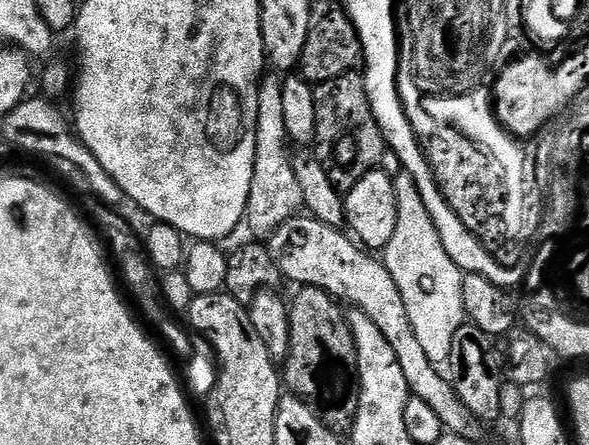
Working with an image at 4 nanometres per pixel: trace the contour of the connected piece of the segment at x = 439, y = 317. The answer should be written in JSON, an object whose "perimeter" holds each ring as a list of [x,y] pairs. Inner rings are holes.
{"perimeter":[[[406,176],[395,179],[394,185],[396,231],[384,250],[384,263],[388,274],[392,274],[392,282],[400,286],[400,298],[404,298],[412,330],[416,330],[416,338],[424,349],[424,358],[435,366],[446,366],[452,354],[452,338],[456,338],[456,330],[467,323],[464,298],[460,298],[464,274],[444,251],[444,242],[440,242],[440,234],[436,234],[436,225],[424,207],[424,198],[420,198],[420,190],[416,190],[416,181]]]}

